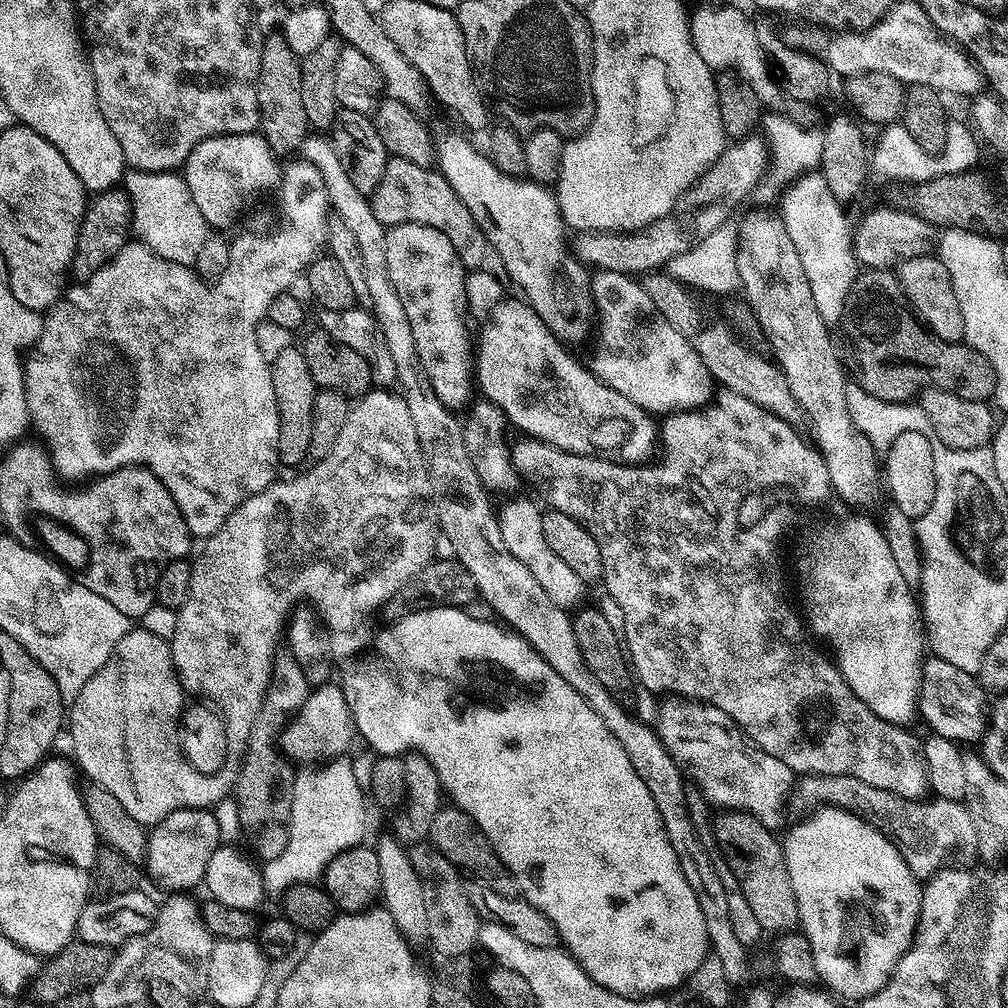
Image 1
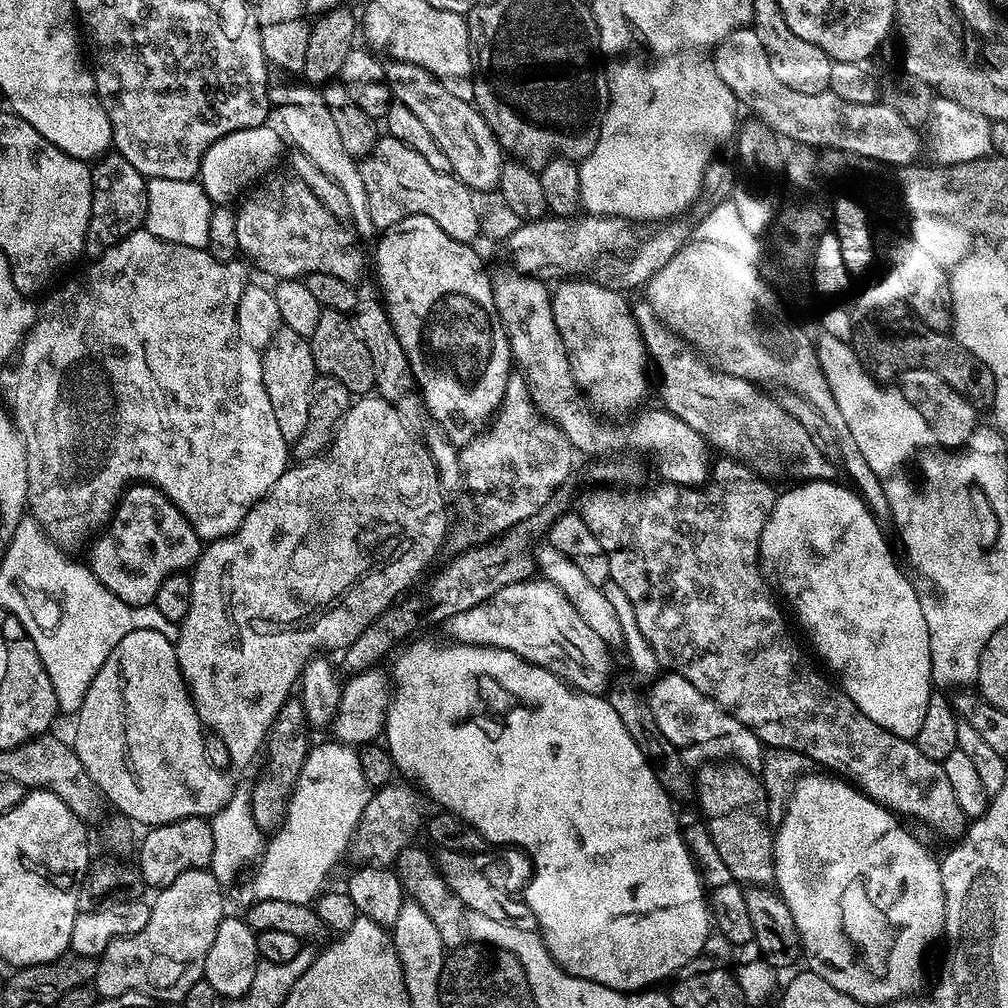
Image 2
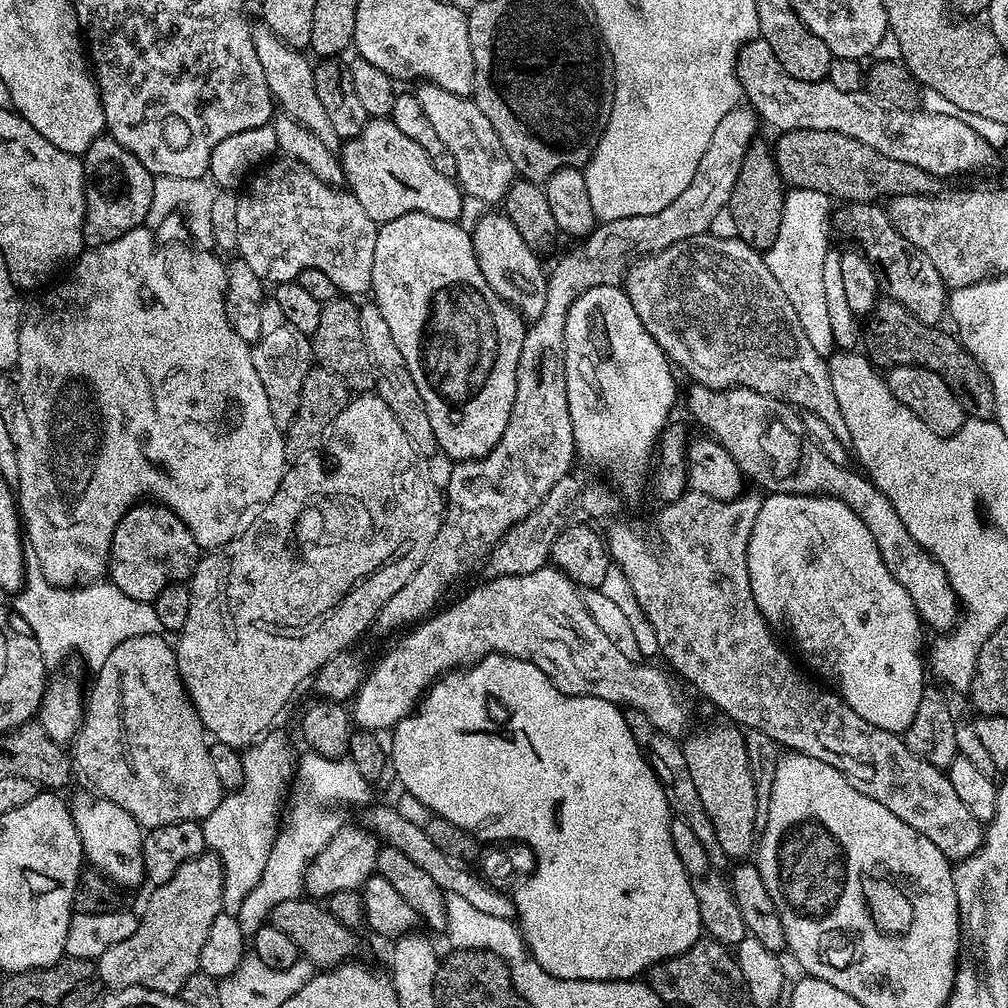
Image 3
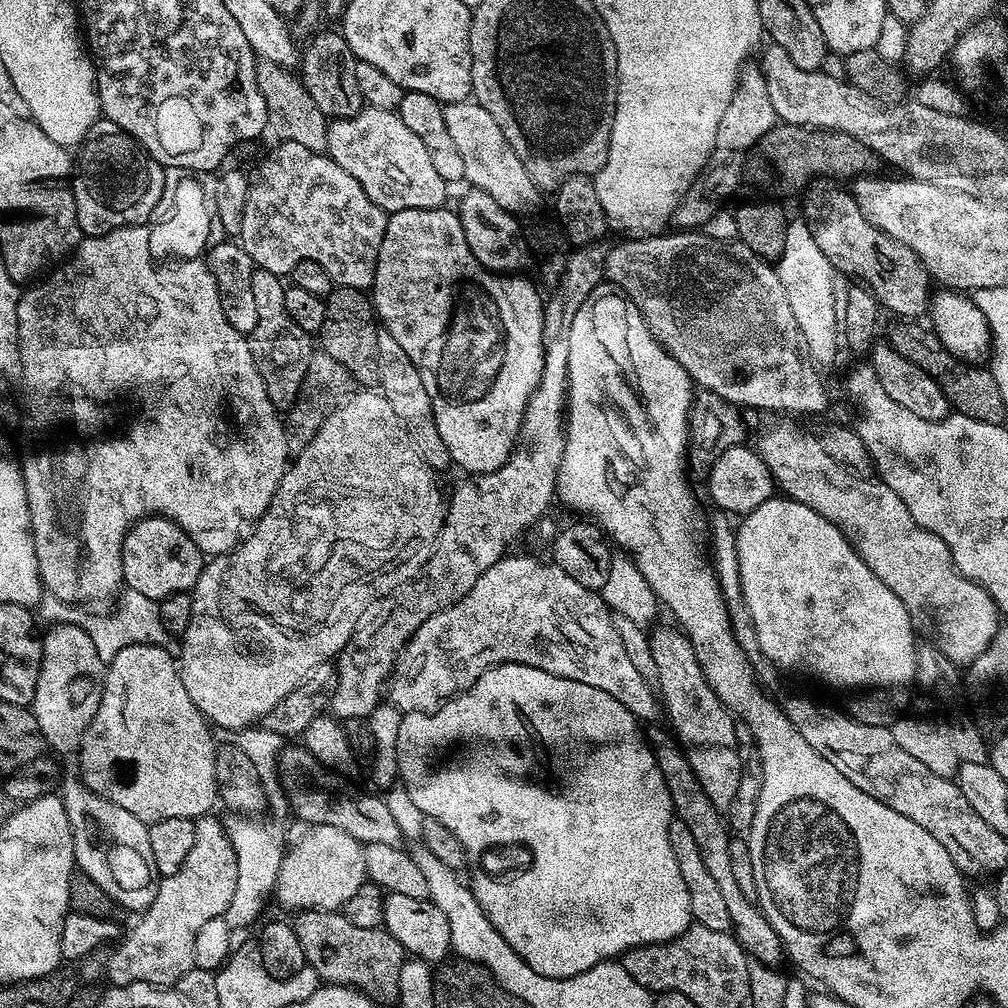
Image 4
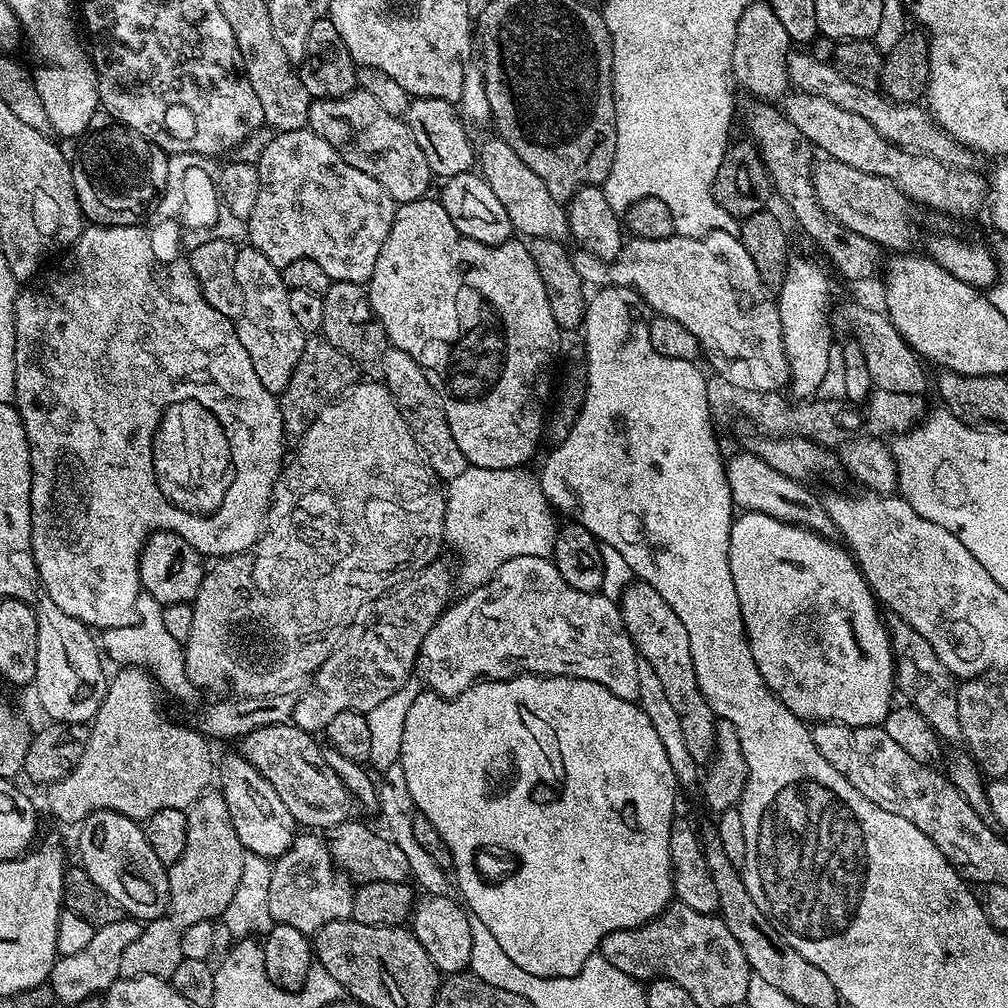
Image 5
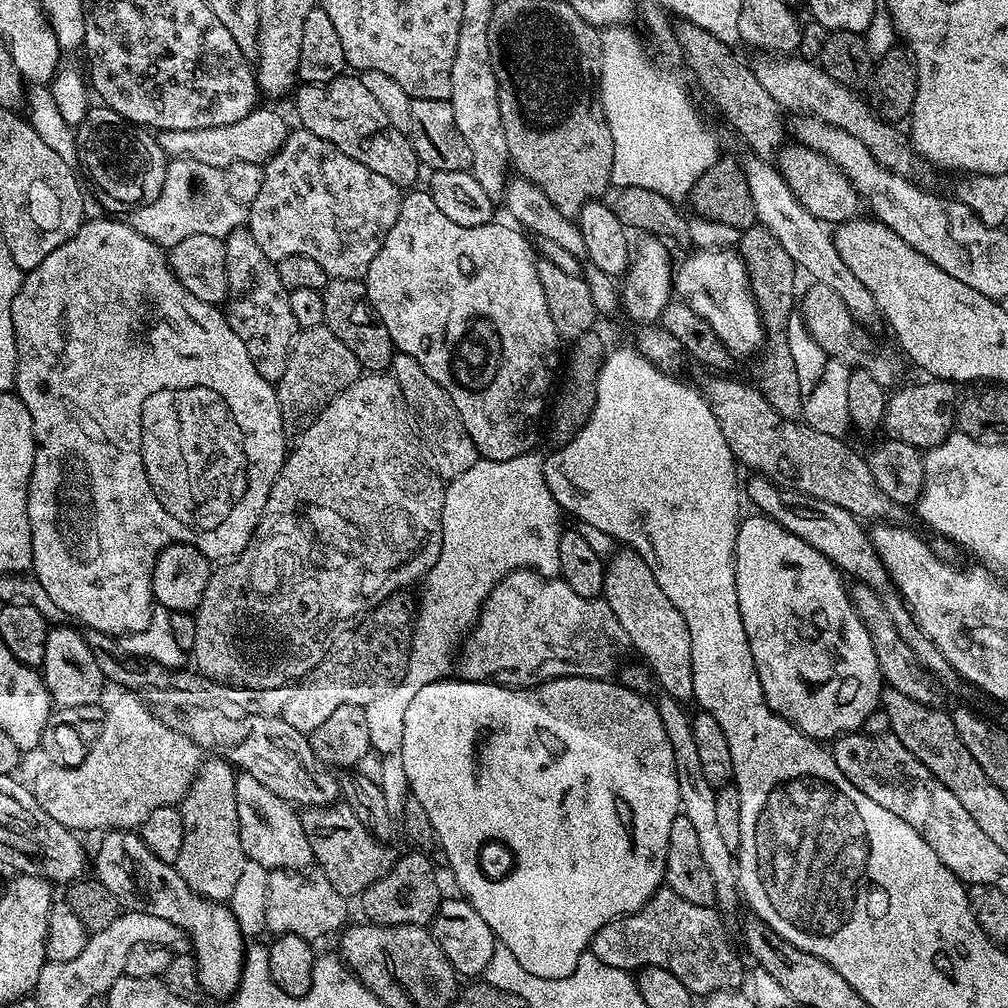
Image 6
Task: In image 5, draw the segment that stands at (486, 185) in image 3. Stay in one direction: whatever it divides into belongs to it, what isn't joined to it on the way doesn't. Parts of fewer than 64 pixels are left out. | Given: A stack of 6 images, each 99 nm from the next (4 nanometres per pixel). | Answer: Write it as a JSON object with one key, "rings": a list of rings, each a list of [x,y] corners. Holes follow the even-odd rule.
{"rings":[[[498,136],[478,148],[478,166],[484,180],[506,209],[513,229],[527,239],[565,241],[570,235],[568,213],[565,205],[554,198],[542,178],[526,166],[512,147]]]}

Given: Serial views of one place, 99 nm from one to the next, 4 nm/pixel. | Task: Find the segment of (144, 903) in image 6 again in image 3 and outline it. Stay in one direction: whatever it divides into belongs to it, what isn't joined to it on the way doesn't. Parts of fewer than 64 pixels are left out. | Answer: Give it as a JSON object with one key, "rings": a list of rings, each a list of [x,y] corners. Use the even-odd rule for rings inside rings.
{"rings":[[[95,791],[76,792],[70,799],[74,826],[78,830],[78,838],[82,842],[84,859],[95,871],[103,872],[107,880],[124,888],[136,888],[145,883],[144,859],[142,846],[144,845],[144,832],[140,823],[122,806],[114,806],[106,797]]]}

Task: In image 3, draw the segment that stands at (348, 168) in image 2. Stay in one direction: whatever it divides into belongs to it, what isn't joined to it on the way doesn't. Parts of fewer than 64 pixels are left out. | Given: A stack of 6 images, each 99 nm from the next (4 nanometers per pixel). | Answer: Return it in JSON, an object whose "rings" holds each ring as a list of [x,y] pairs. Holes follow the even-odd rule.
{"rings":[[[263,22],[257,23],[251,31],[254,50],[258,54],[262,74],[266,74],[266,82],[272,92],[273,101],[279,107],[281,104],[280,108],[285,113],[317,135],[328,148],[339,149],[342,144],[340,135],[336,133],[334,126],[330,126],[330,118],[326,115],[322,102],[318,102],[318,90],[314,90],[313,65],[308,64],[309,57],[303,51],[291,48],[286,42],[282,42],[282,38],[275,36]]]}

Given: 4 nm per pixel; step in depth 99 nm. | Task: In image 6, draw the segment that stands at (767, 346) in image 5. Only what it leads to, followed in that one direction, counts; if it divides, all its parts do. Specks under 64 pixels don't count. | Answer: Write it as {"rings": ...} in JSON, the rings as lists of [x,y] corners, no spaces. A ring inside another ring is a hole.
{"rings":[[[700,246],[692,250],[696,252],[675,265],[674,292],[683,303],[690,306],[690,310],[694,310],[696,316],[710,325],[733,357],[748,356],[755,351],[757,353],[766,342],[764,321],[760,318],[760,308],[752,293],[752,283],[748,281],[748,268],[744,265],[744,259],[740,257],[739,251],[727,252],[726,249],[724,246]]]}

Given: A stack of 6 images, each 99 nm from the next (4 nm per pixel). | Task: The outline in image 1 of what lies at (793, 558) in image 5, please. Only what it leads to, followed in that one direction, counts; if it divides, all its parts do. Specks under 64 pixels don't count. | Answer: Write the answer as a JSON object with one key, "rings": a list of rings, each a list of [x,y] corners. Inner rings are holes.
{"rings":[[[844,516],[841,520],[818,525],[800,548],[796,572],[800,575],[800,592],[808,607],[808,620],[813,630],[825,636],[829,646],[840,655],[838,667],[850,690],[854,690],[878,718],[891,724],[911,725],[911,720],[915,721],[918,716],[920,651],[925,651],[926,636],[922,631],[922,616],[913,585],[902,578],[881,525],[868,516]]]}

